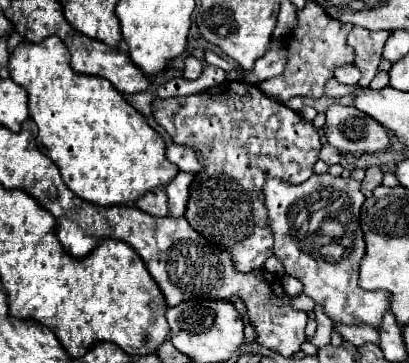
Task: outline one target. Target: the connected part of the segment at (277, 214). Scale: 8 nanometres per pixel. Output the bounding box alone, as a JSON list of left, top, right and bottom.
[263,174,389,328]

